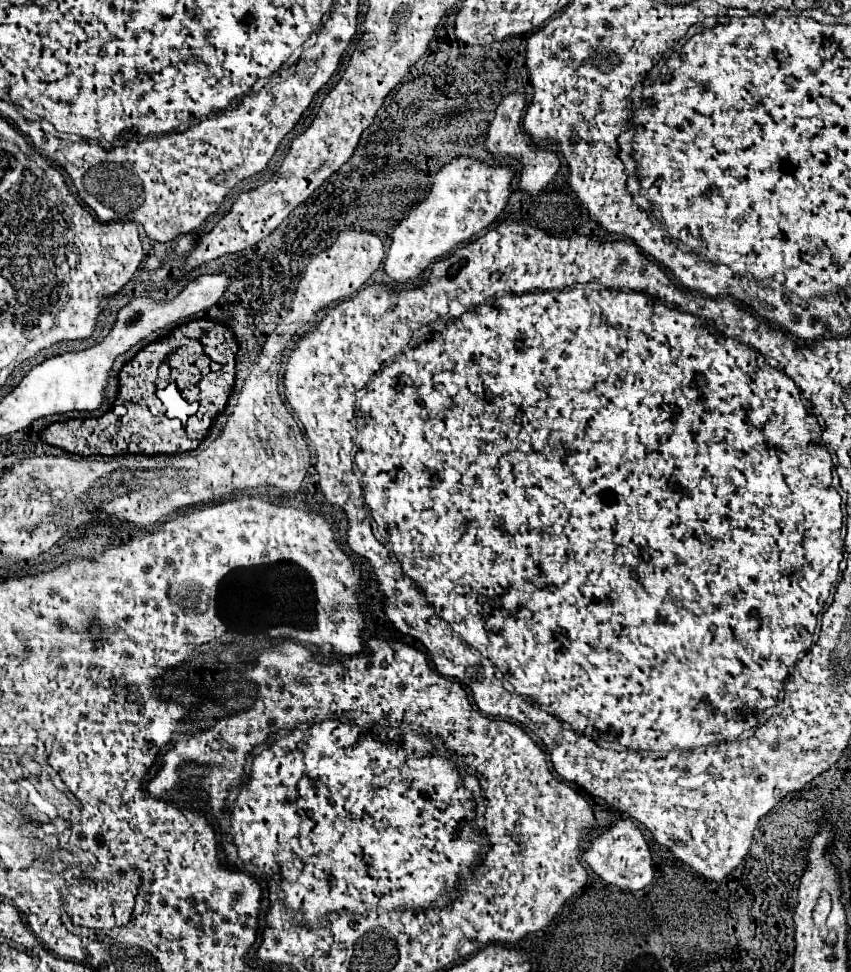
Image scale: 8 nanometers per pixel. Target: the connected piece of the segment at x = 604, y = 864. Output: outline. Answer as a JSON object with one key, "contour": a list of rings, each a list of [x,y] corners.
{"contour":[[[618,818],[608,830],[604,830],[600,836],[596,836],[584,850],[582,858],[604,882],[614,884],[622,890],[642,890],[654,878],[648,842],[644,840],[644,834],[638,828],[638,824],[630,818]]]}

